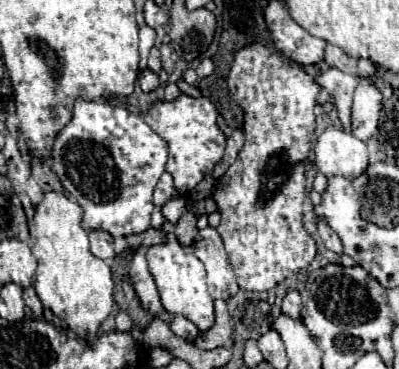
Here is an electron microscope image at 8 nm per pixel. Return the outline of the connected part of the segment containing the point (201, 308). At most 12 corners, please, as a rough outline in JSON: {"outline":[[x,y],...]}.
{"outline":[[177,241],[145,249],[161,303],[207,331],[215,321],[205,265]]}

